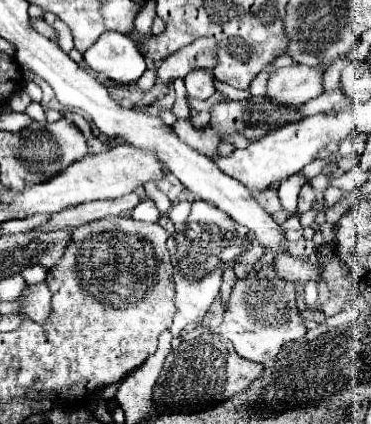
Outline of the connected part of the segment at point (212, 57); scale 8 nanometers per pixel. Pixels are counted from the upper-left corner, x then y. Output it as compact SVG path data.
M202 37L196 39L196 43L190 43L188 47L176 51L174 55L166 57L156 71L156 85L146 91L144 99L138 105L152 105L158 97L166 95L166 83L170 83L172 79L184 79L188 75L188 71L192 69L208 69L212 71L218 65L218 45L214 39Z

